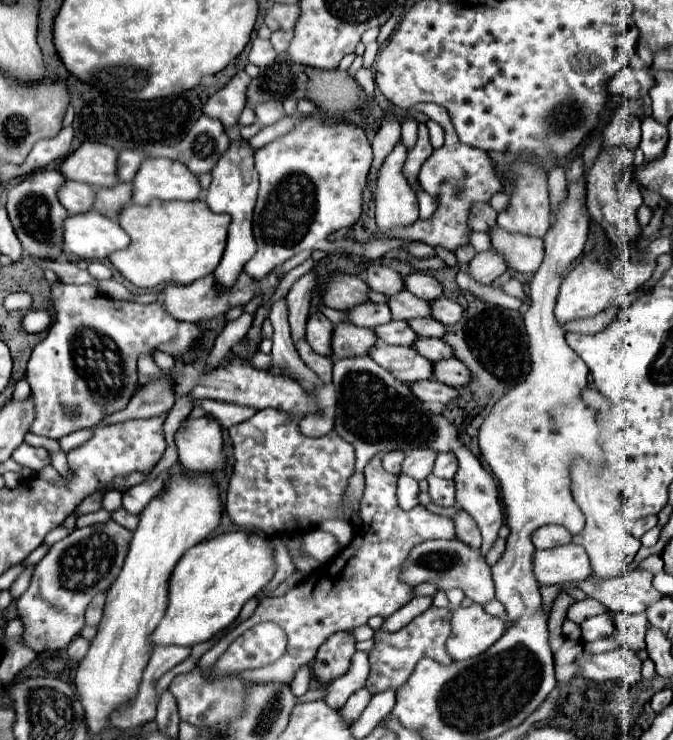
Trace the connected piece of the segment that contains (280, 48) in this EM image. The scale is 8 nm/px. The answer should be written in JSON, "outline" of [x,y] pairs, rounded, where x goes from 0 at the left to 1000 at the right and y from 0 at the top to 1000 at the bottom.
{"outline":[[[406,42],[403,58],[406,58],[409,69],[412,69],[412,72],[426,69],[426,64],[429,64],[429,58],[432,58],[432,50],[435,50],[432,42]]]}

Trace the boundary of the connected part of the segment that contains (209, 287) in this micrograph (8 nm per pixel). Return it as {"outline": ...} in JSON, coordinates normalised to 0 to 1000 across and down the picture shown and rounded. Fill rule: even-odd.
{"outline":[[[364,366],[355,372],[355,377],[349,380],[349,385],[340,388],[340,391],[328,391],[328,388],[322,385],[316,369],[314,369],[314,372],[296,377],[296,380],[284,382],[284,385],[248,385],[248,388],[239,393],[236,407],[242,407],[245,418],[248,418],[260,431],[266,431],[266,434],[308,434],[308,431],[316,431],[316,428],[322,428],[322,426],[337,423],[337,420],[346,418],[346,415],[361,415],[361,412],[367,412],[376,401],[382,401],[382,399],[388,399],[388,396],[391,396],[391,393],[388,393],[388,380],[373,377]]]}

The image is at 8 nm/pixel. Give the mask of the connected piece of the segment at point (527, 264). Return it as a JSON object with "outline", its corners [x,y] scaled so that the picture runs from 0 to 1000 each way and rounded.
{"outline":[[[736,304],[736,309],[727,309],[724,318],[730,320],[733,336],[753,347],[756,364],[765,364],[768,369],[795,369],[801,364],[810,345],[807,323],[753,315],[750,309],[741,309],[741,304]]]}

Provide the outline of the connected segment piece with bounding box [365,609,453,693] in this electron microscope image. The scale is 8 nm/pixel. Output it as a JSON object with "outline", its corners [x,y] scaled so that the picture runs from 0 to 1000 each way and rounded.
{"outline":[[[637,823],[626,831],[620,831],[605,847],[593,850],[590,855],[560,853],[557,874],[548,882],[551,909],[548,909],[542,928],[551,936],[563,936],[578,928],[584,928],[584,931],[596,928],[614,909],[620,893],[629,888],[640,888],[652,896],[670,896],[673,891],[661,880],[661,866],[667,861],[667,855],[670,855],[670,823]]]}

